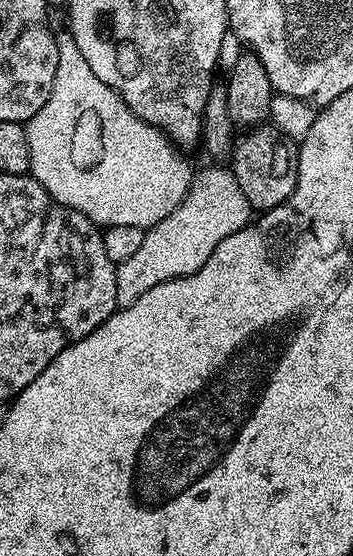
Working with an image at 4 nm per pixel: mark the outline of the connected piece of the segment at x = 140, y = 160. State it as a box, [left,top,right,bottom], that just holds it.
[26,32,194,231]

